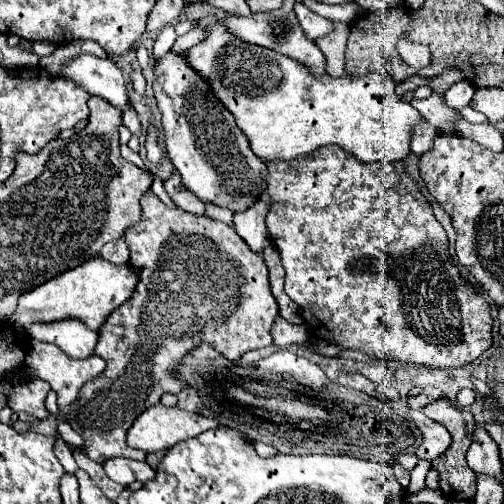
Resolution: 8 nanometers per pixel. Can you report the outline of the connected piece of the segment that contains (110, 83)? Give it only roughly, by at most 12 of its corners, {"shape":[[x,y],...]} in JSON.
{"shape":[[90,54],[66,64],[64,78],[118,110],[130,106],[126,78]]}

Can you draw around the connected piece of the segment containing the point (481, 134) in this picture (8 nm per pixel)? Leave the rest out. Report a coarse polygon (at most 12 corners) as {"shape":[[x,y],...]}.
{"shape":[[456,116],[456,132],[492,152],[502,152],[502,134],[492,124]]}

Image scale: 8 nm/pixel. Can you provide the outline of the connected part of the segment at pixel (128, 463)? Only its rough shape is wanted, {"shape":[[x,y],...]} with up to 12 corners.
{"shape":[[110,458],[108,478],[122,486],[156,474],[146,462]]}

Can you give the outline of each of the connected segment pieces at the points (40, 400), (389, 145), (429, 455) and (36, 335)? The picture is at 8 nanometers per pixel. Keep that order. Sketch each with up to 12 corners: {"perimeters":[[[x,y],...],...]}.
{"perimeters":[[[42,380],[14,386],[8,406],[34,418],[48,418],[44,398],[50,386]],[[230,36],[188,50],[264,162],[410,154],[390,74],[322,80]],[[422,410],[408,416],[422,432],[416,456],[428,462],[442,456],[452,444],[442,424]],[[78,320],[34,324],[30,336],[72,358],[94,354],[98,334]]]}

